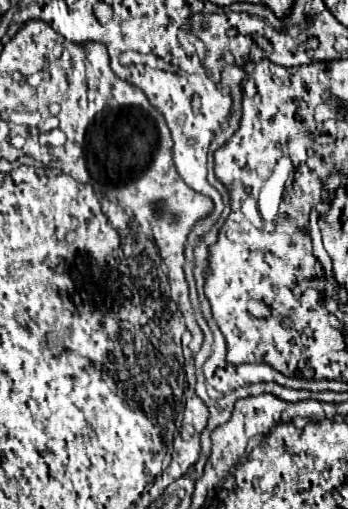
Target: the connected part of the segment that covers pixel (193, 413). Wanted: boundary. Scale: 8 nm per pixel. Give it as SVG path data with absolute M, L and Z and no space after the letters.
M192 395L192 397L186 401L186 417L184 417L186 423L194 425L196 433L200 435L202 429L206 427L206 417L208 417L206 405L204 405L196 395Z

